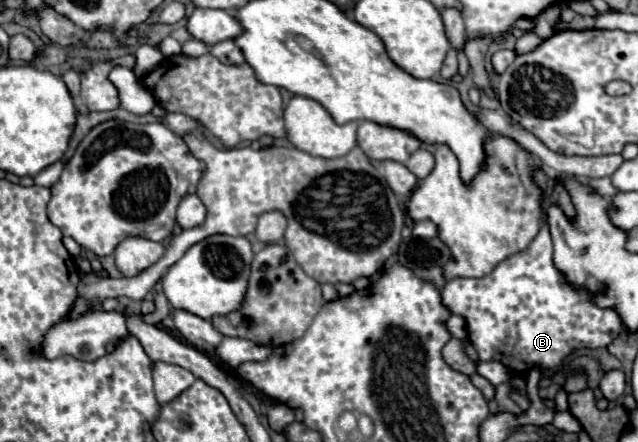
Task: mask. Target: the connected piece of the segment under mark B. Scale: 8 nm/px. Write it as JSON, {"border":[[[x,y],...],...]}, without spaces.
{"border":[[[542,221],[538,237],[522,253],[504,259],[490,275],[480,279],[452,279],[442,291],[442,303],[452,315],[466,319],[468,339],[478,351],[480,361],[498,361],[512,375],[522,375],[528,369],[540,367],[542,371],[552,371],[562,365],[562,361],[572,353],[572,349],[584,345],[588,349],[608,347],[612,333],[622,329],[620,315],[614,309],[598,309],[586,291],[572,289],[552,261],[552,241],[546,221]]]}

